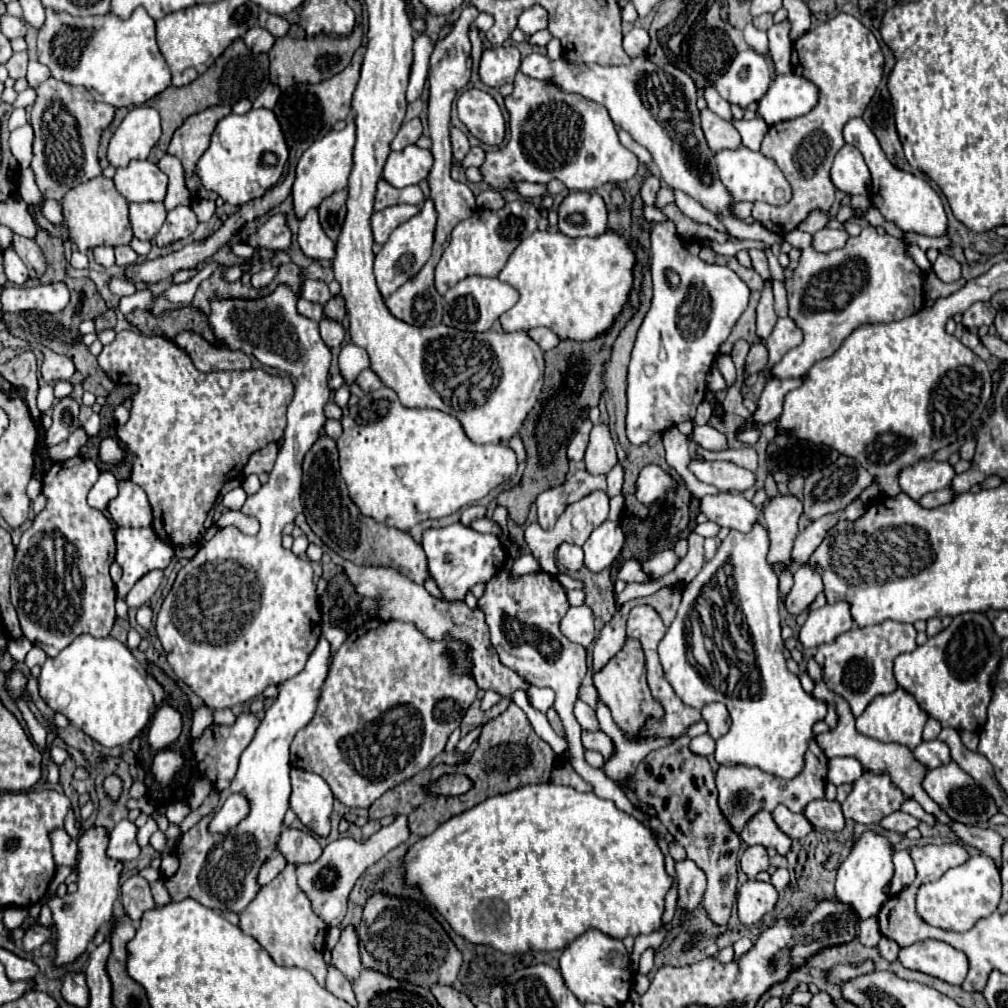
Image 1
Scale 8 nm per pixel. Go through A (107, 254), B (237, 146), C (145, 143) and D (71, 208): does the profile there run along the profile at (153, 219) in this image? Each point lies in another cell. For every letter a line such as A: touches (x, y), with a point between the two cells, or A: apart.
A: apart
B: apart
C: apart
D: touches (129, 221)

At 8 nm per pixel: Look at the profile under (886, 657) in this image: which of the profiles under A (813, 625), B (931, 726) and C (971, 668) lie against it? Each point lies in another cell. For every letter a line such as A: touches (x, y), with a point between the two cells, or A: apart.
A: touches (835, 638)
B: apart
C: touches (893, 662)

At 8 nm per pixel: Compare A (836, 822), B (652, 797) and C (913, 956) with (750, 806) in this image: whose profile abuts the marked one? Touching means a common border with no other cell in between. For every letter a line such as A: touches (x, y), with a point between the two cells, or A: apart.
A: touches (811, 801)
B: touches (719, 808)
C: apart

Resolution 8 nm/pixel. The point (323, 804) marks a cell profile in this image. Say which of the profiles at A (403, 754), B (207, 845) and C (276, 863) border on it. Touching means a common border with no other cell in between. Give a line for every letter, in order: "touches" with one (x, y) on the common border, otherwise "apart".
A: touches (319, 775)
B: touches (290, 787)
C: apart

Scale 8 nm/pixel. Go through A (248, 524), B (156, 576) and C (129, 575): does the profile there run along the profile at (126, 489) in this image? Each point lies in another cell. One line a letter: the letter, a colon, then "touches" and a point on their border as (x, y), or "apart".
A: apart
B: apart
C: touches (134, 527)

